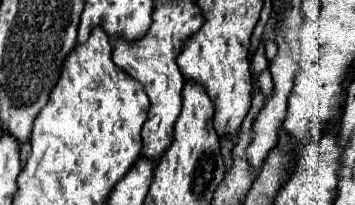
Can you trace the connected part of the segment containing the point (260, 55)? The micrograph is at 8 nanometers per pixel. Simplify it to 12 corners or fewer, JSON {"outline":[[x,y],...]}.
{"outline":[[259,47],[253,57],[253,85],[257,75],[269,67],[263,49]]}

